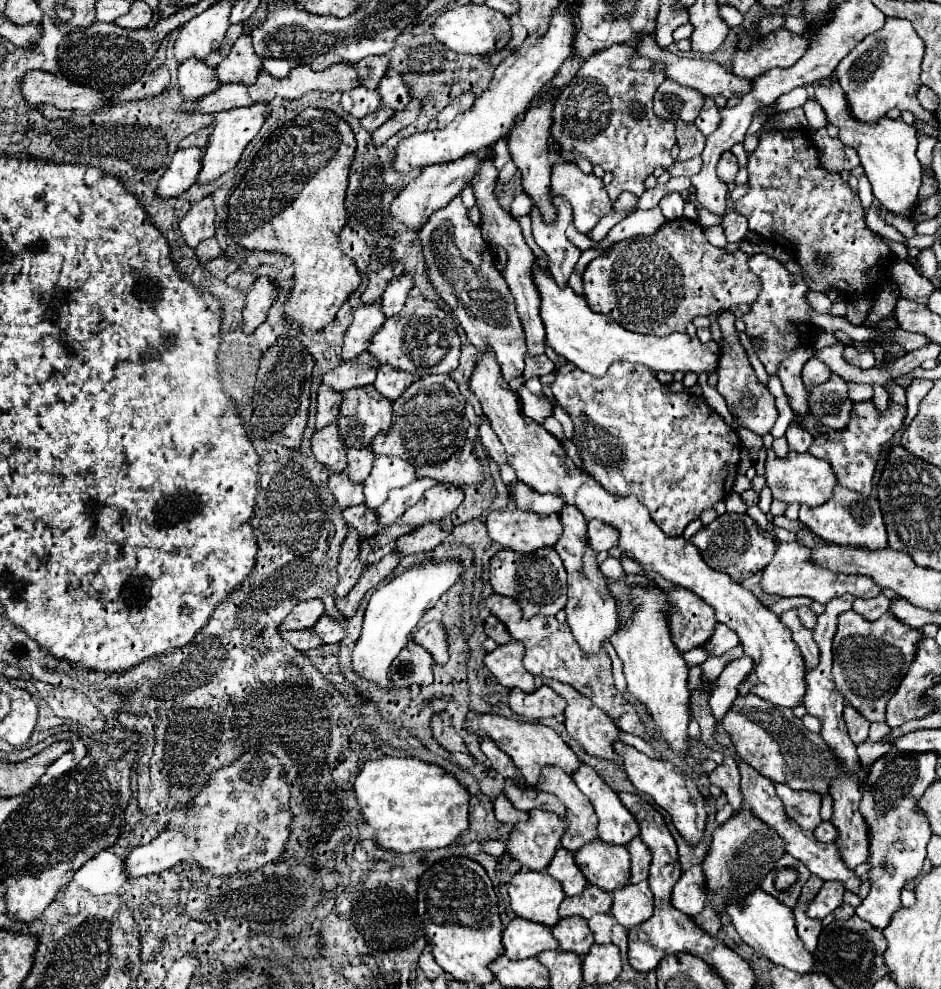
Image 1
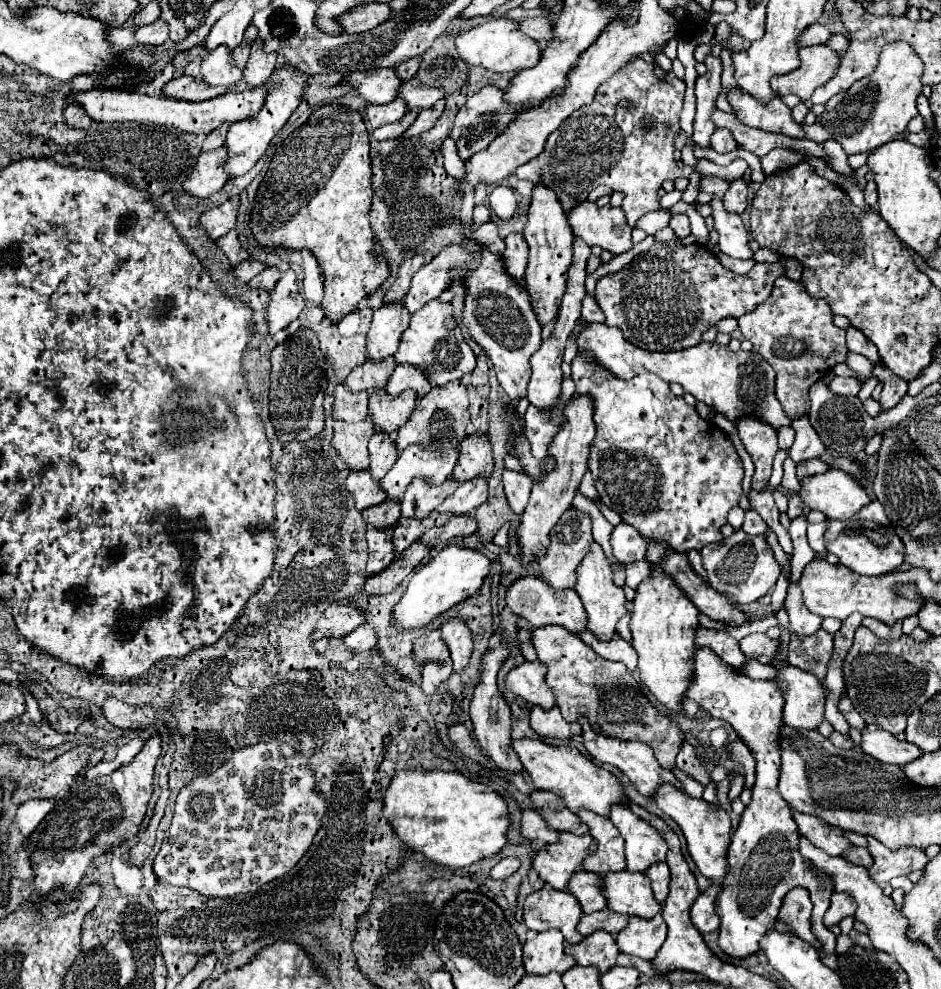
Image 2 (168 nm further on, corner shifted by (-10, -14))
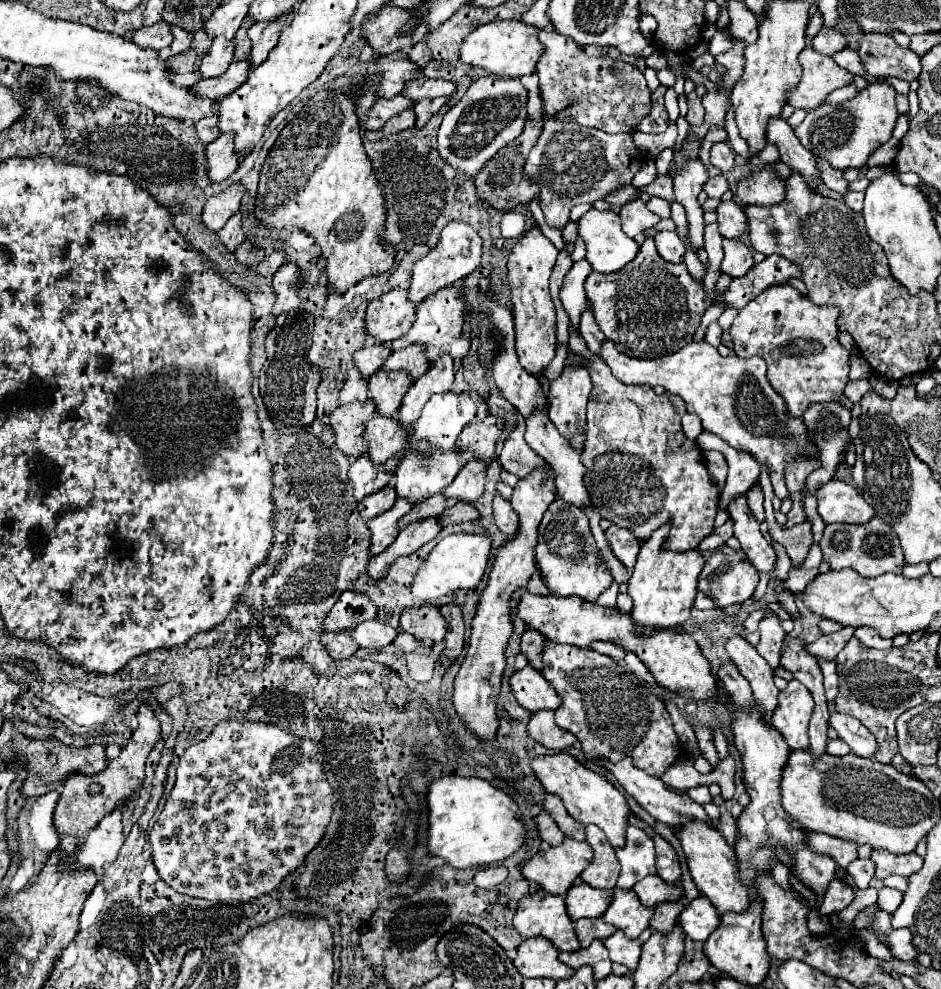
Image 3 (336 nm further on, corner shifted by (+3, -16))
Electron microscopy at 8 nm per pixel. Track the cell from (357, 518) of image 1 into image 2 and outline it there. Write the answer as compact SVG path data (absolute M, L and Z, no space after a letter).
M387 498L385 502L363 510L365 522L375 528L395 526L399 522L399 516L401 516L401 506L399 506L399 500L393 500L393 498Z

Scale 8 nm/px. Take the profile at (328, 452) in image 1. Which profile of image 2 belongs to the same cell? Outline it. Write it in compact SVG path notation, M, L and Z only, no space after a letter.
M367 418L361 422L335 422L333 446L339 452L341 460L349 466L349 470L367 470L369 468L369 452L367 442L375 434L375 424Z

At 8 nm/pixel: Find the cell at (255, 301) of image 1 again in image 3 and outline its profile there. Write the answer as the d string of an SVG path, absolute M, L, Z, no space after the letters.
M282 264L272 278L272 288L276 292L274 316L292 314L300 306L300 298L296 296L296 286L300 284L300 272L294 264Z

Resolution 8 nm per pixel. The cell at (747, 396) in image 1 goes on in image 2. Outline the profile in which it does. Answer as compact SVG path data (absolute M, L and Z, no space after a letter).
M743 418L737 426L739 438L745 444L745 450L749 452L755 474L753 474L753 490L763 492L767 488L773 458L777 454L777 432L771 430L771 426L763 426L761 422L755 422L755 418Z

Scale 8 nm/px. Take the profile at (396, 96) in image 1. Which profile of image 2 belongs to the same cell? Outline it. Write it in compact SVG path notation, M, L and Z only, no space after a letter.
M413 78L413 84L411 82L403 82L403 86L401 86L401 98L407 102L409 110L431 108L443 96L445 96L443 88L427 86L427 84L419 82L417 78Z

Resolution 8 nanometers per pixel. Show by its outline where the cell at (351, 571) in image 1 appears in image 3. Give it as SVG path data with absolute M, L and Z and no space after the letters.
M398 498L396 500L396 504L388 510L388 512L384 512L382 516L378 516L378 518L372 518L372 520L368 520L368 528L370 528L370 534L372 534L372 538L370 538L370 556L376 556L376 554L380 554L382 550L386 550L390 544L392 544L392 540L398 536L398 520L406 514L406 512L410 512L410 502L408 500L402 500L402 498Z

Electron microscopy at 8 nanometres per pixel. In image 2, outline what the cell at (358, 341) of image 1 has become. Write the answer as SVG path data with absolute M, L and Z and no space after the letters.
M401 302L383 304L373 312L371 330L367 334L367 354L371 360L383 360L393 356L399 348L401 334L411 320L409 310Z

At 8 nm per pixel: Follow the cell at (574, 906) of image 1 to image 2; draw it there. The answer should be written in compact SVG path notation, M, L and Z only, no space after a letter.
M603 910L603 912L595 912L595 914L589 914L589 916L583 916L577 930L583 934L583 936L591 936L593 932L597 930L605 930L609 934L619 934L625 926L627 926L627 916L623 914L615 914L611 910Z

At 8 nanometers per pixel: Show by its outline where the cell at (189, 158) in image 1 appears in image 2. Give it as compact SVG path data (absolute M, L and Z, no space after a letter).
M221 146L211 152L201 152L199 162L195 170L185 180L183 188L199 198L209 198L211 194L219 192L225 182L229 180L229 174L225 172L225 160L227 160L227 148Z

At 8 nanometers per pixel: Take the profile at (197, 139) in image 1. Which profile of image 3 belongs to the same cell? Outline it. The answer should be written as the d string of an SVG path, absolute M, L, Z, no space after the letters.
M212 114L212 116L206 116L206 118L202 118L202 120L198 120L196 122L196 134L198 134L198 138L204 142L204 144L210 144L220 132L218 132L218 126L216 126L216 120L218 116L216 114Z

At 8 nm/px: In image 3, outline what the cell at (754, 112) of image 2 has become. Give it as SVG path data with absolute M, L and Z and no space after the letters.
M782 118L770 120L766 130L766 140L768 144L774 144L780 150L780 160L786 162L794 172L800 172L806 178L808 186L814 188L812 180L818 178L816 158L800 144L792 126Z

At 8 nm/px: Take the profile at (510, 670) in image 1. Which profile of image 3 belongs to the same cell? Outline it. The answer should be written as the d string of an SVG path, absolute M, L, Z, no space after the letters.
M530 664L510 676L510 688L518 704L530 712L554 710L560 704L556 690Z

